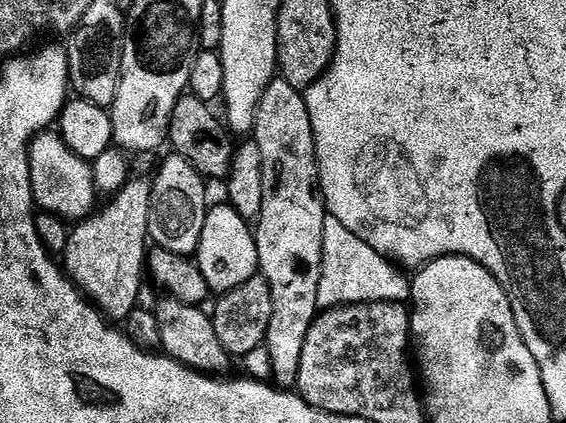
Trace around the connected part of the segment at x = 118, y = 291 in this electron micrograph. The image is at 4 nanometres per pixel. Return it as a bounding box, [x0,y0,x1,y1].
[62,176,152,323]

